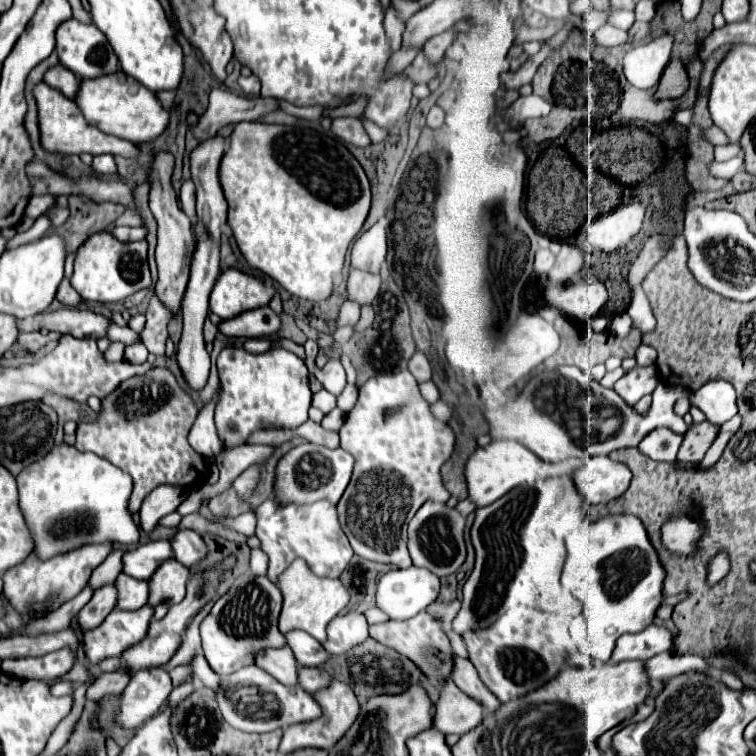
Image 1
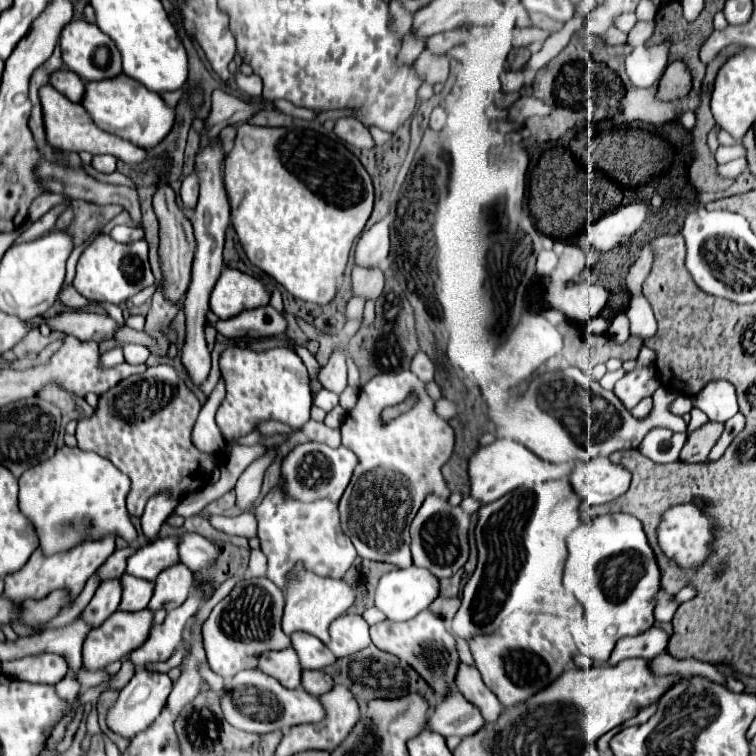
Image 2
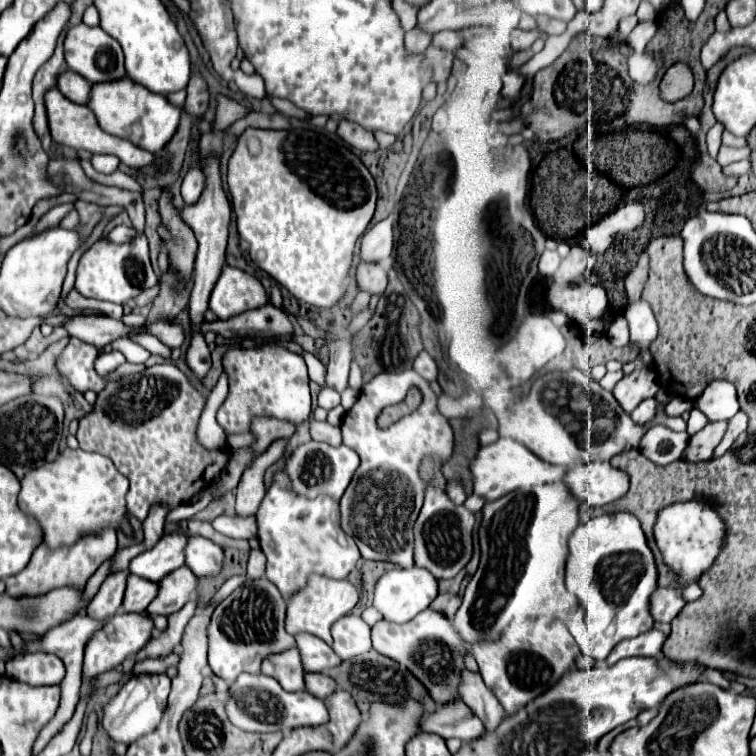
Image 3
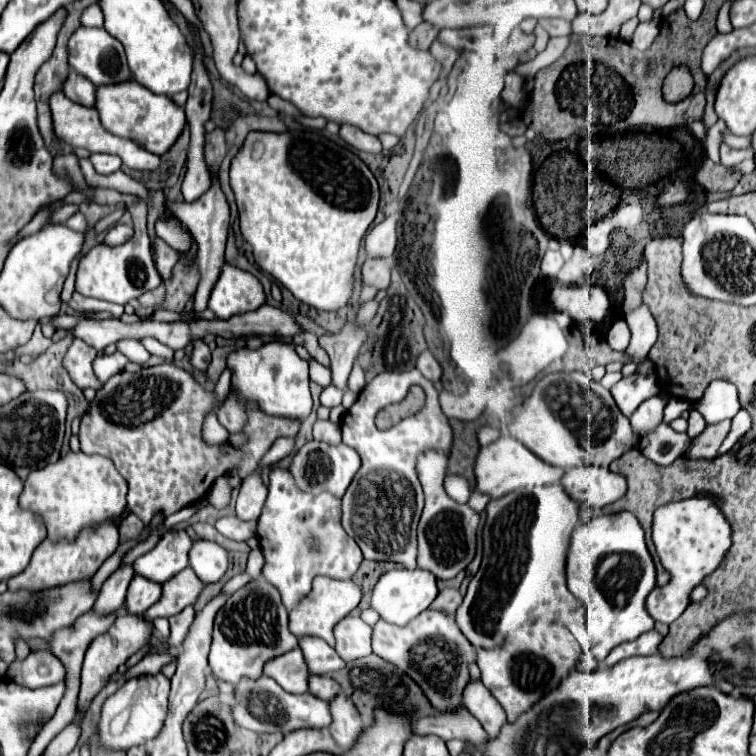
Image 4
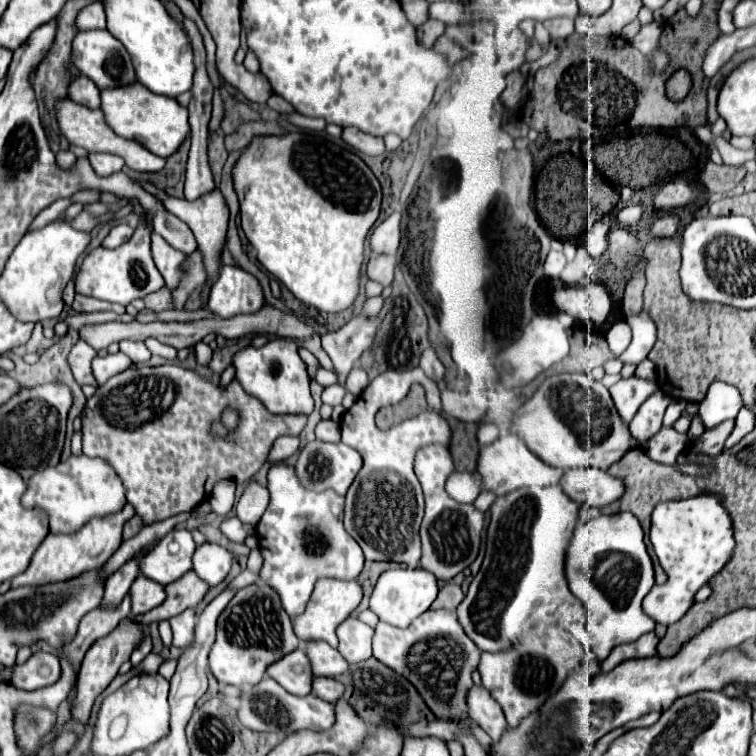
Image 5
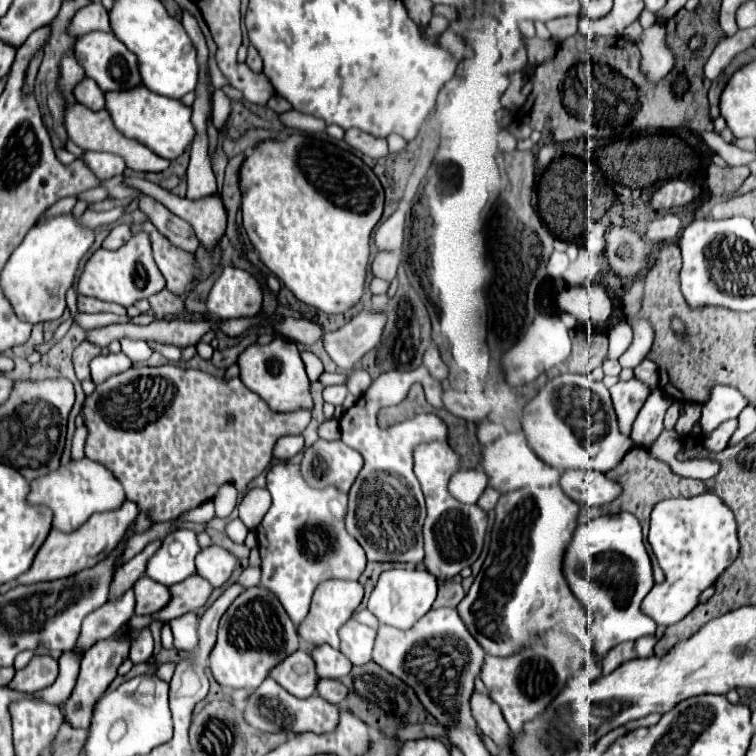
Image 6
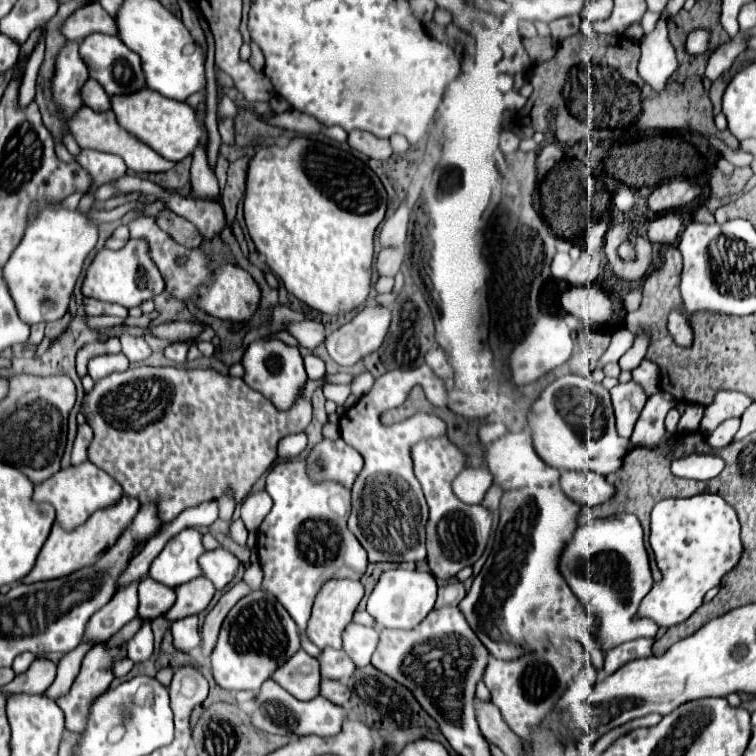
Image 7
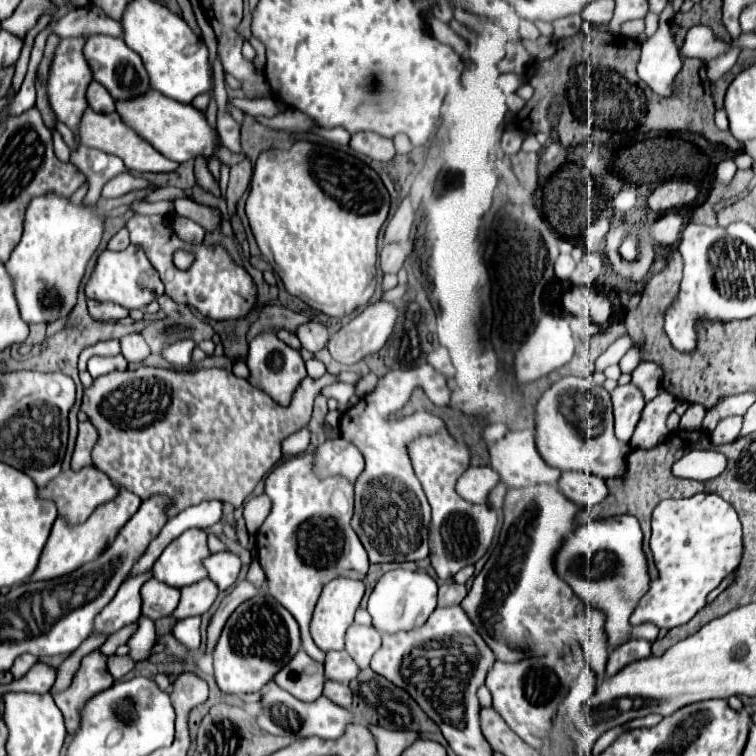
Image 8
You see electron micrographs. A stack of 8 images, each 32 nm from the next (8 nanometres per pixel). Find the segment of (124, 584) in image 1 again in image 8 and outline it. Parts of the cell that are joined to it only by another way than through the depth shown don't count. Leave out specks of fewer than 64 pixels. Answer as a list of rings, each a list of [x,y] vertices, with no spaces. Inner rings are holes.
[[[154,578],[148,580],[148,584],[144,584],[144,588],[140,588],[140,596],[144,600],[142,616],[146,616],[150,620],[170,616],[180,600],[178,588],[172,588],[168,584],[160,584]]]

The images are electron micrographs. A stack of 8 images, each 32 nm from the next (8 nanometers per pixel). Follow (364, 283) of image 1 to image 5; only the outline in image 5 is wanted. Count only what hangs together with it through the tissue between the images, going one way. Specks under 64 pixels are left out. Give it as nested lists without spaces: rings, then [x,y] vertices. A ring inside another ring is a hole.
[[[374,256],[366,262],[364,272],[366,272],[368,280],[376,280],[382,286],[390,286],[396,262],[398,262],[398,258],[394,258],[394,256]]]

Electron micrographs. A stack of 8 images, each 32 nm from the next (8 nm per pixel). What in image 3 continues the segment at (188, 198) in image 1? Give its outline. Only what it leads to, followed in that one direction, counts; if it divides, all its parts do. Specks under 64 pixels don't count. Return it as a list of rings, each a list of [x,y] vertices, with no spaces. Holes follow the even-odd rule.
[[[198,154],[194,156],[194,166],[192,170],[184,176],[184,182],[182,182],[182,198],[184,198],[184,204],[194,204],[198,198],[200,198],[200,192],[204,188],[204,174],[200,170],[200,164],[198,164]]]

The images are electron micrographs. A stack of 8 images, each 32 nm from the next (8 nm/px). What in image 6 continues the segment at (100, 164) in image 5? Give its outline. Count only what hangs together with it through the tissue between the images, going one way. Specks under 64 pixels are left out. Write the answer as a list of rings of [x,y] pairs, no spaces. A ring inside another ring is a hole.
[[[86,152],[82,158],[86,160],[86,164],[92,168],[92,172],[100,180],[122,174],[126,168],[126,164],[120,156],[110,156],[110,154],[102,154],[102,152]]]

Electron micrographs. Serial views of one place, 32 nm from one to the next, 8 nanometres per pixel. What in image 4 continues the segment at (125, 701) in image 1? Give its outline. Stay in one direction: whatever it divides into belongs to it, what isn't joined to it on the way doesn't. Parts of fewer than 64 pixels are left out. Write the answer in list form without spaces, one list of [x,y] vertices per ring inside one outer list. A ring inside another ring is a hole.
[[[164,674],[130,678],[102,706],[102,716],[98,722],[100,744],[112,752],[120,748],[128,750],[130,746],[138,746],[156,736],[168,714],[168,692],[170,692],[170,680]]]

